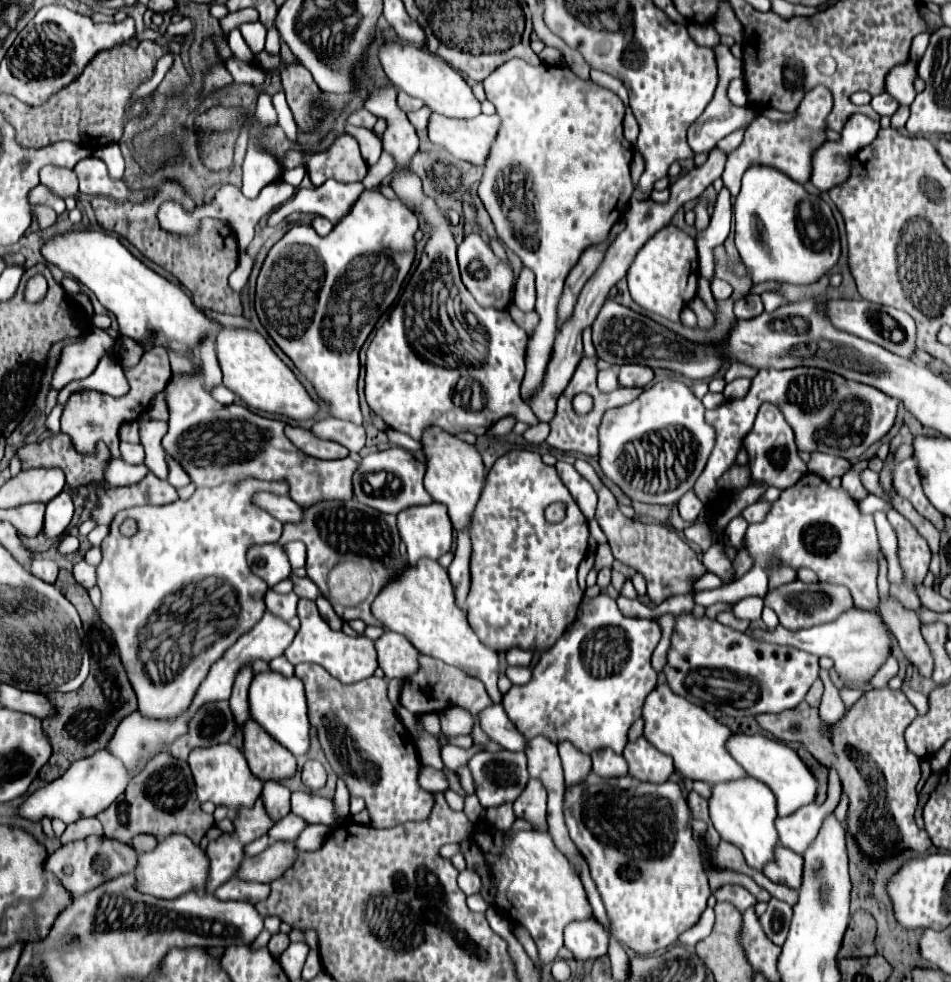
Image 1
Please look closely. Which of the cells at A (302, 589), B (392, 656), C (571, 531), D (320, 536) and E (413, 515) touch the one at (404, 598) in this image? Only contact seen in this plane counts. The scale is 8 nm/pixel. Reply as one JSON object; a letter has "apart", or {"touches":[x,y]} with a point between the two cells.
{"A":"apart","B":{"touches":[405,638]},"C":{"touches":[475,632]},"D":{"touches":[380,593]},"E":{"touches":[421,559]}}

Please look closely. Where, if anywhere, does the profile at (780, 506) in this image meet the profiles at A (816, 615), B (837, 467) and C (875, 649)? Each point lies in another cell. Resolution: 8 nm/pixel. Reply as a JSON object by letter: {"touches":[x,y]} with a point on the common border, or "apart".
{"A":{"touches":[843,586]},"B":{"touches":[818,475]},"C":{"touches":[865,609]}}

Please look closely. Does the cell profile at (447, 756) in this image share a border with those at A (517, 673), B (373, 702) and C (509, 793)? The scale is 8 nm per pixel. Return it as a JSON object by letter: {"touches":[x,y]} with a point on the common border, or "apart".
{"A":"apart","B":"apart","C":{"touches":[474,755]}}

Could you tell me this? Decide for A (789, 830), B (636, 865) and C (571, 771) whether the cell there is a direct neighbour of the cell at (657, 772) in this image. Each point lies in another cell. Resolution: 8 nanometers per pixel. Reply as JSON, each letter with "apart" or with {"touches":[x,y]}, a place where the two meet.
{"A":"apart","B":{"touches":[646,780]},"C":"apart"}

